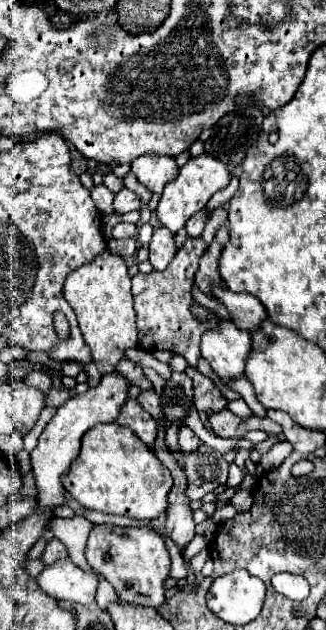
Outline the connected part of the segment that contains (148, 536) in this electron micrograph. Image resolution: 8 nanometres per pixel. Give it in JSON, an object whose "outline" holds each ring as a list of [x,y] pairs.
{"outline":[[[111,523],[93,525],[85,547],[85,559],[95,573],[99,573],[105,581],[113,585],[121,601],[131,605],[147,605],[147,607],[161,607],[165,603],[163,581],[169,575],[171,561],[165,541],[155,529],[117,527]]]}

